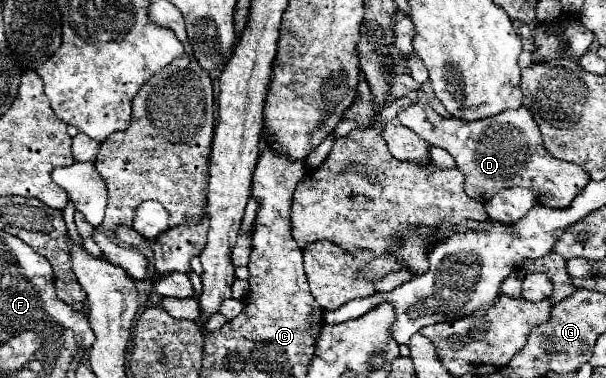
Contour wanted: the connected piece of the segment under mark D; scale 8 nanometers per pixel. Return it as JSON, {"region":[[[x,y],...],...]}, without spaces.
{"region":[[[410,103],[408,107],[398,111],[398,121],[402,125],[406,125],[408,129],[412,129],[414,133],[418,133],[426,143],[446,149],[454,157],[456,167],[464,173],[464,191],[466,191],[466,195],[470,195],[472,199],[482,201],[482,203],[490,201],[490,197],[494,197],[504,187],[520,185],[520,187],[530,189],[536,195],[536,201],[540,205],[564,209],[564,207],[568,207],[572,203],[572,199],[580,193],[580,189],[586,187],[586,183],[590,181],[590,177],[586,177],[586,171],[580,165],[560,161],[560,159],[552,157],[542,147],[540,129],[538,129],[532,113],[526,107],[520,107],[516,111],[502,111],[502,113],[494,115],[494,117],[490,117],[490,119],[458,121],[456,117],[438,115],[428,103]]]}

